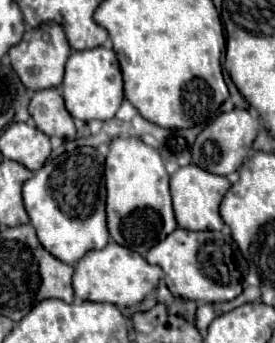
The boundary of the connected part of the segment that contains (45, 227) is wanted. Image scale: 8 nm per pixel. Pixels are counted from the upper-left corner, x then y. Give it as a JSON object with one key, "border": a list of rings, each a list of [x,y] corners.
{"border":[[[78,147],[74,151],[62,153],[56,159],[46,161],[44,167],[24,183],[22,195],[30,223],[34,225],[42,247],[46,247],[46,251],[50,251],[56,259],[74,265],[76,261],[82,259],[86,251],[102,249],[110,241],[110,233],[106,227],[106,205],[104,205],[106,203],[104,157],[94,147]]]}

